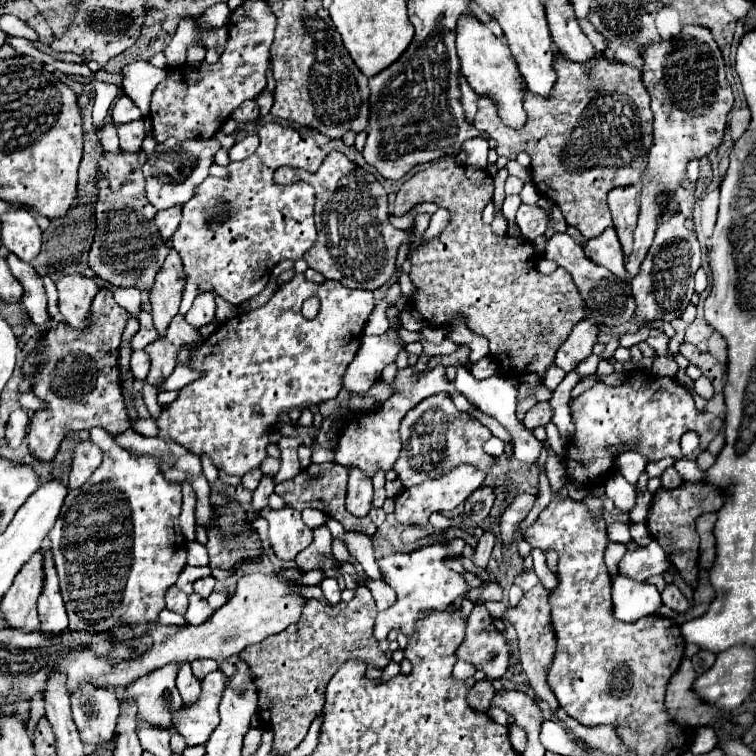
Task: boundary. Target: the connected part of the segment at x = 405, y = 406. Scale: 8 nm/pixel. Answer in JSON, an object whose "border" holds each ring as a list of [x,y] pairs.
{"border":[[[422,355],[414,367],[408,367],[404,371],[398,371],[398,377],[392,383],[394,395],[384,405],[380,405],[376,411],[360,413],[360,419],[350,419],[350,425],[342,431],[340,441],[338,441],[336,449],[334,449],[336,463],[340,463],[344,467],[360,467],[368,477],[372,477],[376,469],[382,469],[382,471],[392,469],[392,465],[398,459],[398,453],[402,449],[400,433],[398,433],[398,427],[400,427],[402,417],[414,405],[418,405],[422,399],[426,399],[430,395],[436,395],[436,393],[442,393],[442,391],[452,391],[452,385],[446,379],[446,371],[444,371],[442,365],[434,367],[428,373],[424,373],[418,381],[412,379],[412,373],[414,371],[424,371],[426,369],[426,361],[428,361],[428,357]]]}

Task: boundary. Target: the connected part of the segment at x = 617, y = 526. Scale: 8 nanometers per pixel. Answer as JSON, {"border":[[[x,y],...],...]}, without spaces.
{"border":[[[612,523],[607,526],[607,536],[610,541],[628,544],[632,541],[630,536],[630,525],[626,523]]]}

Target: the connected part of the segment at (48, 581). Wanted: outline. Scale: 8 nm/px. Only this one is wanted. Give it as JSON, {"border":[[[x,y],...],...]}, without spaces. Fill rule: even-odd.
{"border":[[[50,547],[42,549],[44,557],[44,587],[42,595],[38,597],[38,613],[40,613],[40,631],[48,635],[58,635],[68,627],[68,617],[64,609],[64,601],[60,595],[60,585],[58,585],[58,573],[54,571],[54,557]]]}

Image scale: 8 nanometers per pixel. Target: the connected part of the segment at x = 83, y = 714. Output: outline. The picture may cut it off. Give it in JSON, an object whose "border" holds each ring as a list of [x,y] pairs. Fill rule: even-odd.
{"border":[[[84,685],[72,695],[72,715],[86,751],[110,741],[120,715],[120,699],[112,689]]]}

